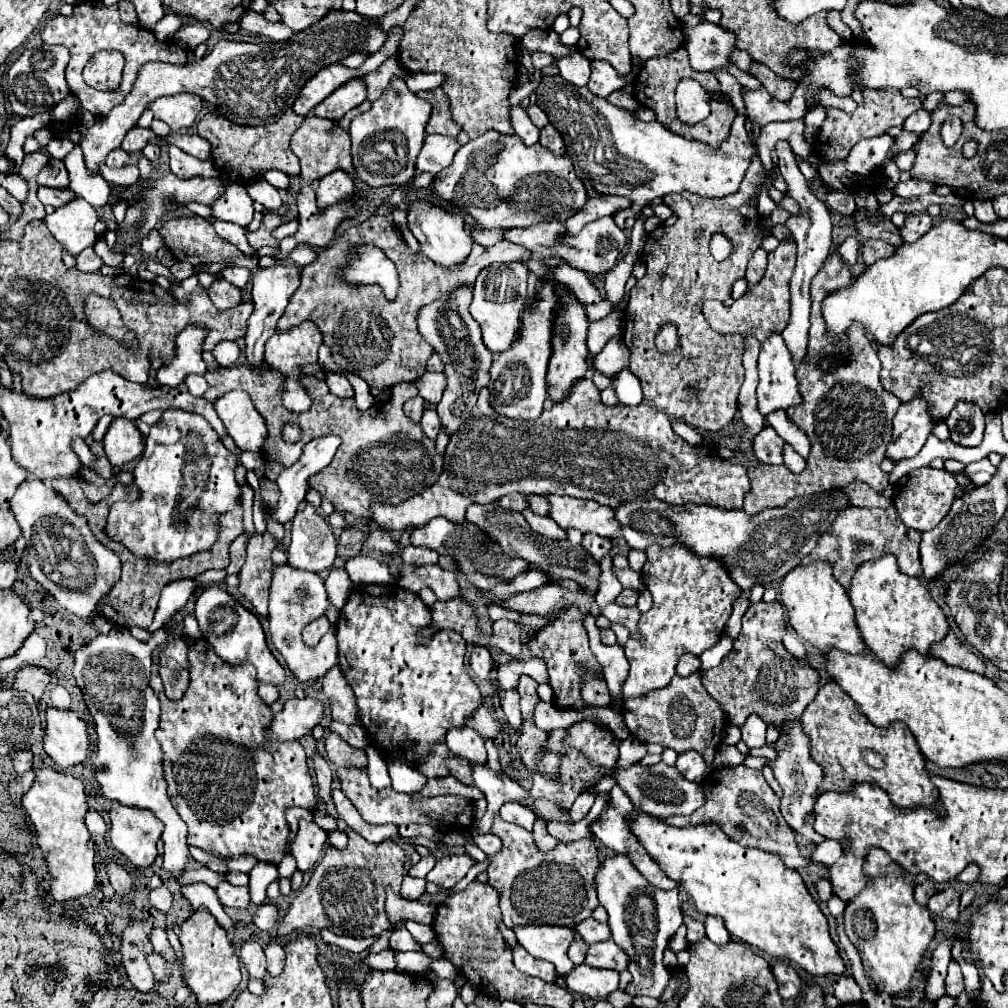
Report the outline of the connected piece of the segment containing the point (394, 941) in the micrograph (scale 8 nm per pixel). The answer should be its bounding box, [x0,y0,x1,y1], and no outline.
[390,928,420,952]

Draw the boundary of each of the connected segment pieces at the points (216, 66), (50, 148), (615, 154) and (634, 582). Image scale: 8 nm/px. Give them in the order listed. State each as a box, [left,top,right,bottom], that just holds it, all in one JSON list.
[[82,12,386,172],[44,138,74,160],[536,76,758,230],[612,566,644,590]]

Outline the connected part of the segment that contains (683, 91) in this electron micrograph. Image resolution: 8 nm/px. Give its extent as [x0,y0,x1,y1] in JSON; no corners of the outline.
[676,78,730,124]

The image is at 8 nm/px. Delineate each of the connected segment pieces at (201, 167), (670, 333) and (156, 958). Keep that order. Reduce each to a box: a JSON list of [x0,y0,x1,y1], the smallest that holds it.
[[167,146,220,178],[656,324,678,352],[146,952,166,982]]

